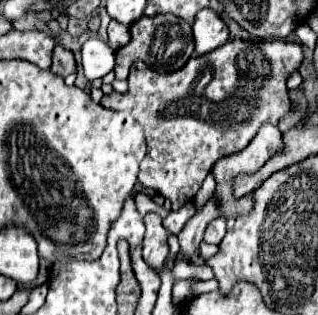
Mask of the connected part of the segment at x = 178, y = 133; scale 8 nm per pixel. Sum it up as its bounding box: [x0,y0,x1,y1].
[101,40,301,210]

